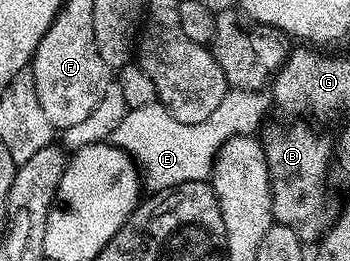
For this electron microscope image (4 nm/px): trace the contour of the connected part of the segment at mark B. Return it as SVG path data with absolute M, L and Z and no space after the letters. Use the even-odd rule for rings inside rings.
M291 124L288 130L275 130L263 142L263 151L267 157L267 167L271 177L271 195L273 196L273 216L275 222L285 228L293 228L304 244L322 239L333 222L331 202L327 199L327 180L333 165L333 146L319 134L314 134L307 124Z

